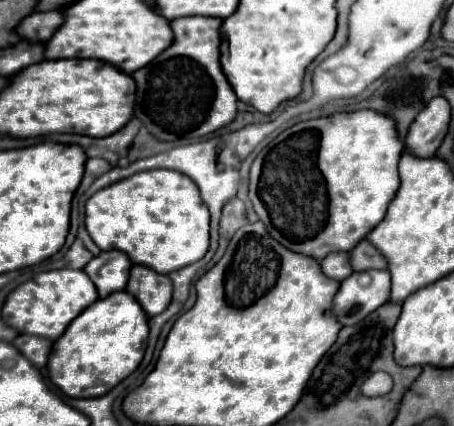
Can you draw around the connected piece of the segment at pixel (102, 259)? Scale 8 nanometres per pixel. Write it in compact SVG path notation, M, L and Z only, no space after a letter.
M101 251L93 257L83 269L89 279L95 283L99 297L107 297L115 291L123 291L127 287L131 261L123 251Z

